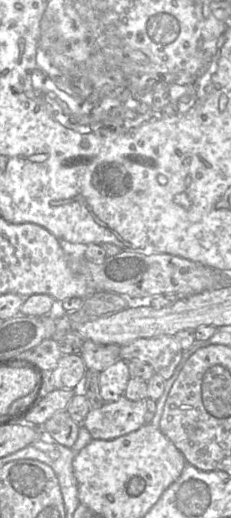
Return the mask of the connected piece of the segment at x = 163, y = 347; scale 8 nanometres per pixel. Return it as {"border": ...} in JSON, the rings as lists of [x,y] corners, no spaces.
{"border":[[[174,336],[139,338],[121,346],[120,358],[143,361],[152,366],[156,374],[168,380],[182,358],[183,350]]]}

